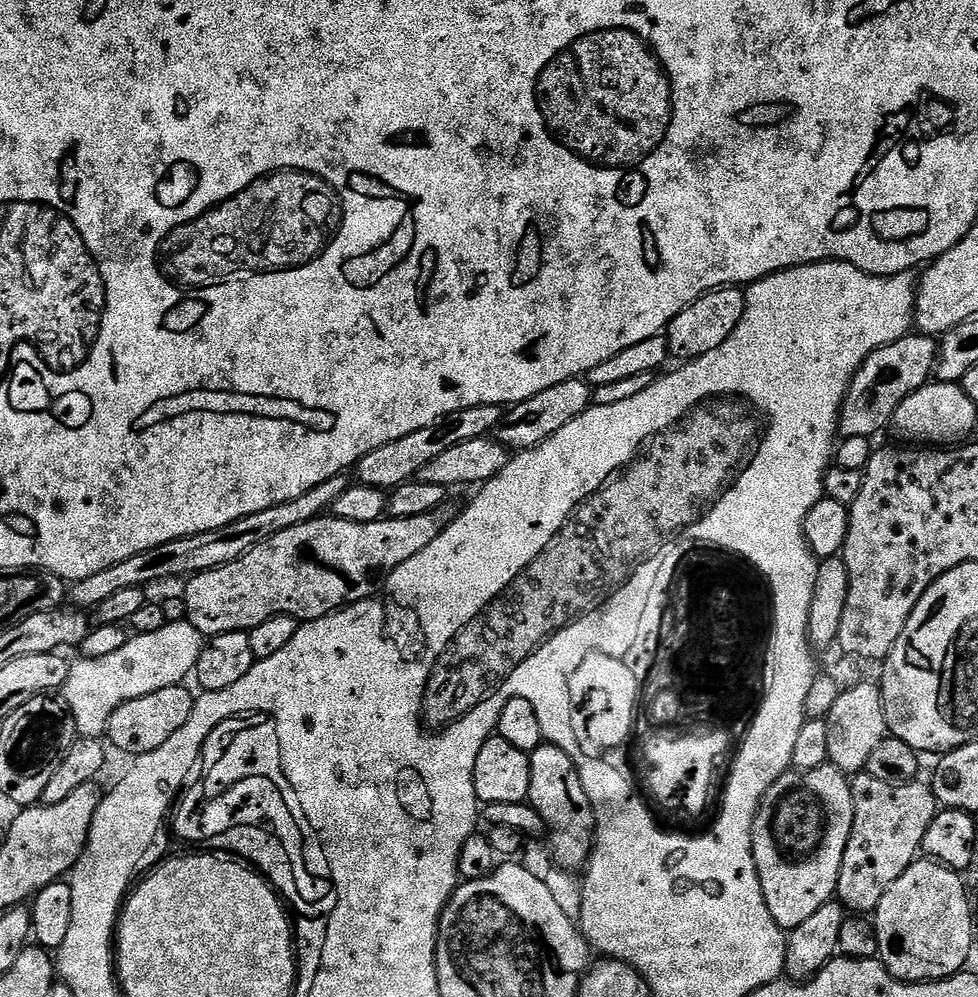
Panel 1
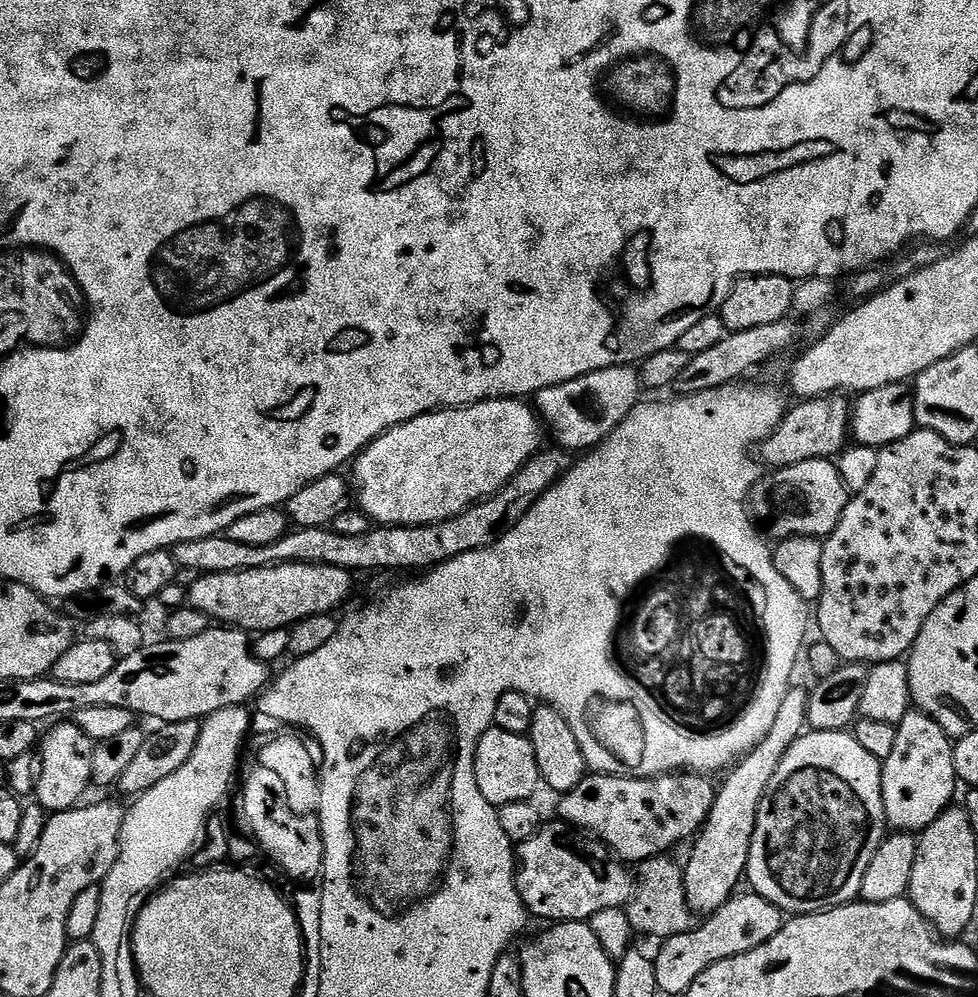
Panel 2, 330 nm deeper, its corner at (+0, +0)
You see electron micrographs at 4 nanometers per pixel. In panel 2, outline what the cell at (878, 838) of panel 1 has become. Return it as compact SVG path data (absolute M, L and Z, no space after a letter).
M910 710L906 718L896 725L896 737L894 738L894 750L890 758L882 761L880 769L882 774L882 802L884 803L884 818L889 829L896 832L919 834L930 827L937 818L953 807L956 796L956 784L958 777L954 766L954 744L947 734L925 712Z

